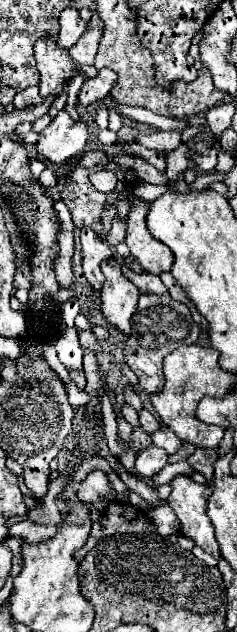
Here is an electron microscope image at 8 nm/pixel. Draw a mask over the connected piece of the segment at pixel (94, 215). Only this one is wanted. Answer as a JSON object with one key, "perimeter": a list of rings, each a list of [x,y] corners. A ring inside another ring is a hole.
{"perimeter":[[[76,166],[70,176],[66,176],[66,186],[60,192],[60,200],[70,208],[72,212],[72,220],[74,224],[81,228],[87,226],[92,228],[97,234],[102,231],[102,222],[100,221],[100,212],[104,208],[104,204],[112,204],[117,208],[117,217],[126,221],[131,208],[130,198],[120,198],[120,192],[130,192],[130,184],[128,184],[128,168],[118,166],[118,186],[114,192],[102,194],[98,192],[88,176],[90,170],[84,166]],[[94,194],[94,196],[88,196]]]}

